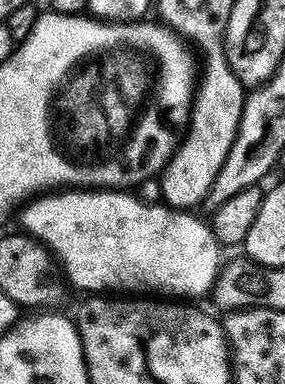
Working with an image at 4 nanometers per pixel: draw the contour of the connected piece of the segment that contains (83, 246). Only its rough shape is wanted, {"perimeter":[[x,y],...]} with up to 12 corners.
{"perimeter":[[65,188],[20,229],[89,296],[197,300],[223,247],[136,193]]}

